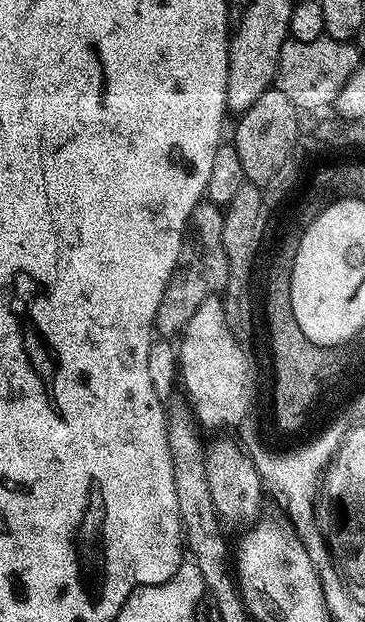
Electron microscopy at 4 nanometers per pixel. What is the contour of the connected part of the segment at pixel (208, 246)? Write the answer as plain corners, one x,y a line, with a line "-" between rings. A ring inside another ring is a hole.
202,201
188,218
180,265
172,277
168,294
160,304
160,312
156,315
155,330
161,336
172,337
175,331
176,334
183,332
201,301
223,292
228,286
228,259
223,249
226,226
220,211
217,204

